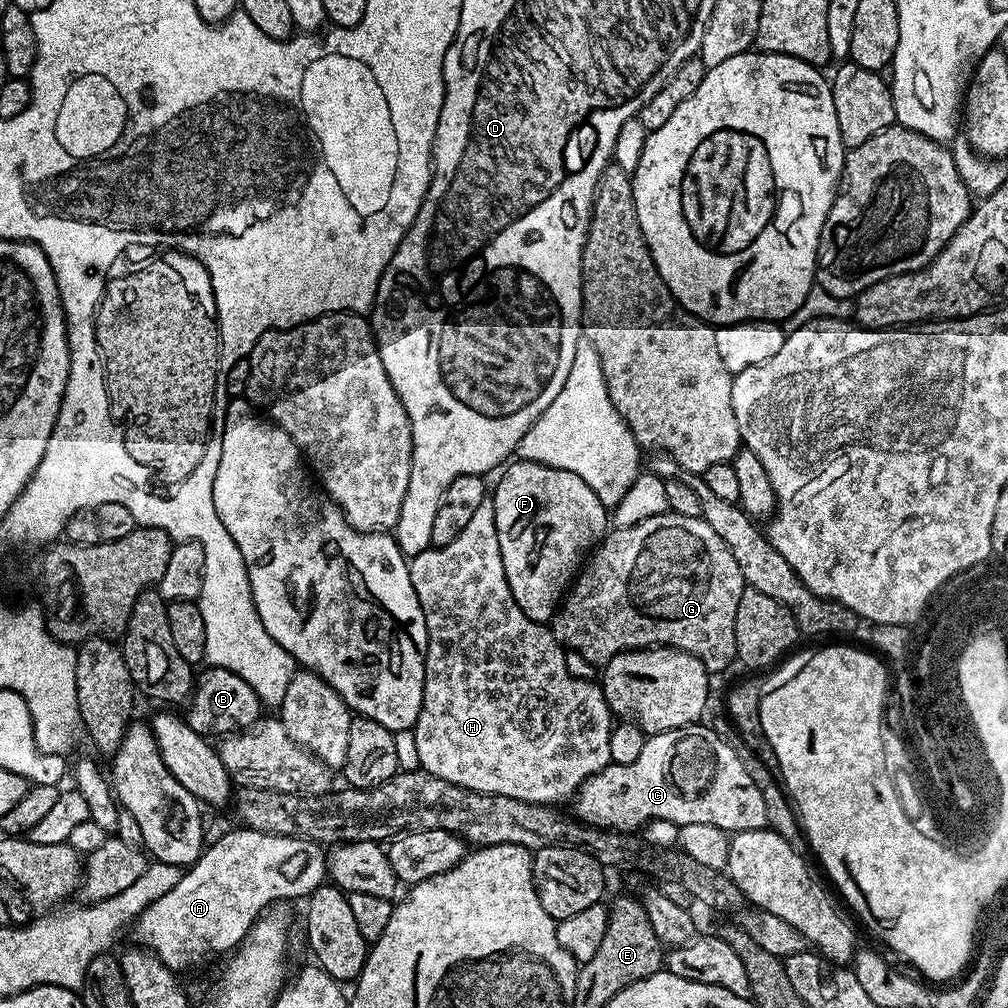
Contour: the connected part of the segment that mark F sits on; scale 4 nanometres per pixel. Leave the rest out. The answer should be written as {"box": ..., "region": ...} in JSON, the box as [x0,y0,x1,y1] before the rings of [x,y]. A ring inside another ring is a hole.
{"box":[490,458,610,625],"region":[[[516,458],[500,474],[500,481],[491,489],[490,499],[494,506],[494,526],[498,530],[498,546],[502,550],[506,582],[522,614],[534,622],[547,625],[581,571],[586,557],[609,531],[610,512],[598,494],[594,494],[594,490],[590,490],[590,486],[586,486],[578,474],[570,474],[570,470],[558,470],[533,460]]]}

